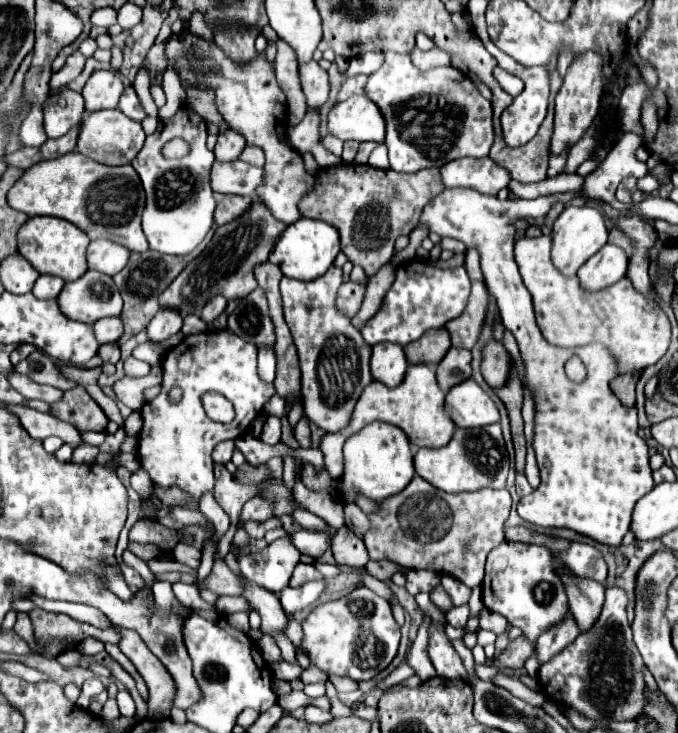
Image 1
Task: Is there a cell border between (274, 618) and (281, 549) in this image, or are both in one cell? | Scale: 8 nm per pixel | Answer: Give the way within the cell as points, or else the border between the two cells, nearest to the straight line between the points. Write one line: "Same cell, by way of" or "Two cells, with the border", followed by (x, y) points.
Two cells, with the border (243, 580), (251, 580), (252, 582), (255, 582), (256, 584), (263, 586), (264, 588), (266, 588), (266, 590), (272, 591), (274, 594), (279, 595)

